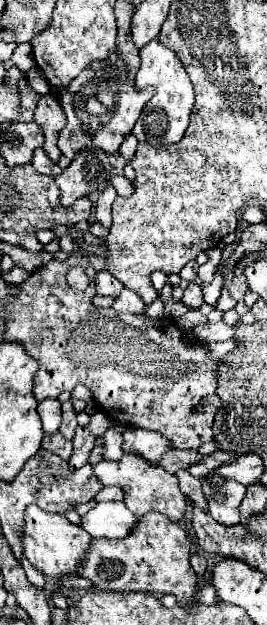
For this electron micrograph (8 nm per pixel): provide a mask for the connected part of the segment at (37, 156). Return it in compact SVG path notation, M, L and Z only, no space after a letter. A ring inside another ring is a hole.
M37 148L37 150L35 150L31 164L33 164L33 166L35 166L35 170L37 170L37 172L41 172L41 174L57 176L57 174L61 172L61 168L59 168L57 164L51 164L51 160L47 158L47 154L45 154L45 150L43 150L43 148Z

